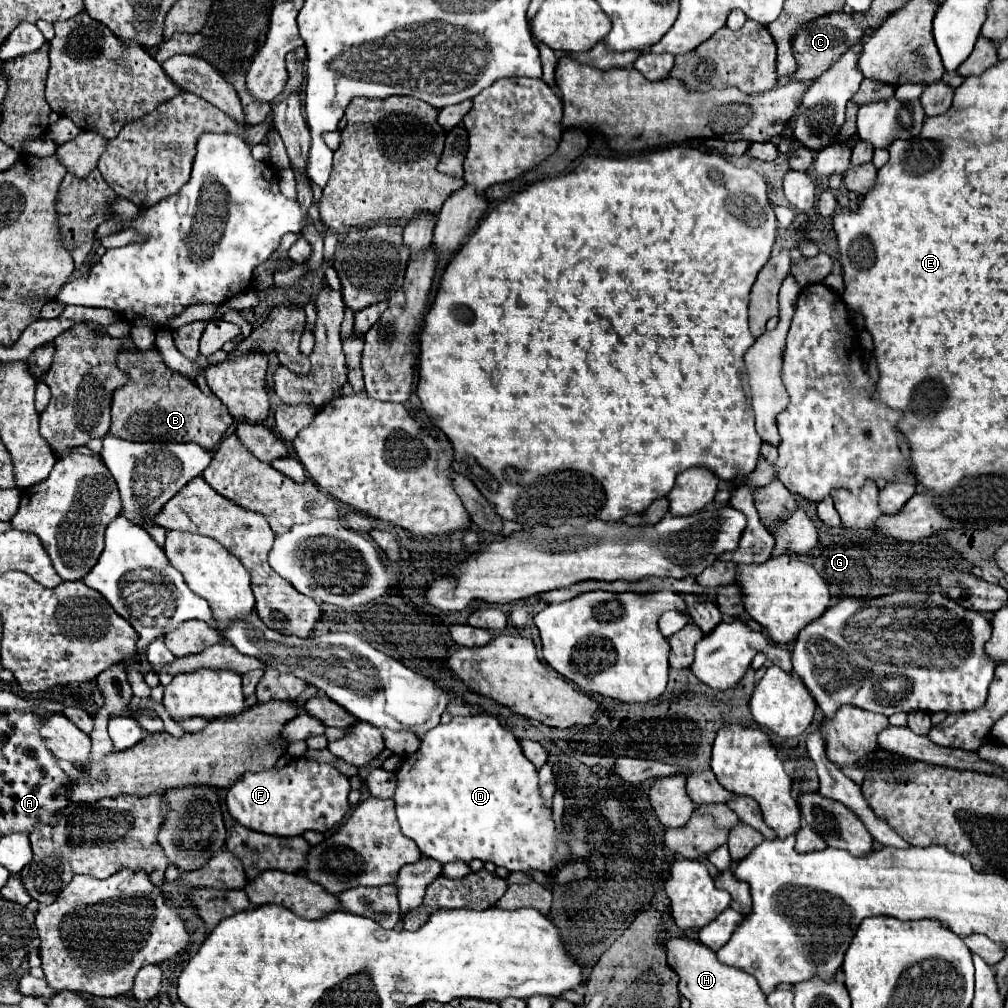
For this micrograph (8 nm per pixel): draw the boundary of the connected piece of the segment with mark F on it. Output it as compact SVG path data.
M305 757L291 759L285 767L267 769L259 773L245 773L227 793L227 809L235 821L247 829L277 835L297 837L305 831L327 833L341 823L349 811L347 795L351 791L349 779L331 763L309 761Z

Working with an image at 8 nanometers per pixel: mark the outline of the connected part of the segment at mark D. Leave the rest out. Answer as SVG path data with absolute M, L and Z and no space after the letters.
M479 713L479 715L467 715L467 717L453 717L451 723L443 725L439 723L437 727L429 729L421 741L421 749L417 753L413 753L411 757L407 757L399 769L399 787L395 791L395 803L397 803L397 817L399 817L399 825L405 837L413 839L415 845L419 847L419 851L425 857L437 859L439 863L449 863L449 861L473 861L473 859L481 859L483 863L491 861L497 867L505 867L509 871L541 871L541 873L551 873L555 867L563 867L567 863L573 861L583 861L591 855L591 845L587 843L587 831L583 831L583 823L577 821L569 821L561 827L555 825L553 815L551 815L551 807L545 805L541 791L539 791L539 775L535 765L523 755L519 741L515 739L515 735L511 731L505 731L503 725L499 723L499 719L495 715L489 713Z

